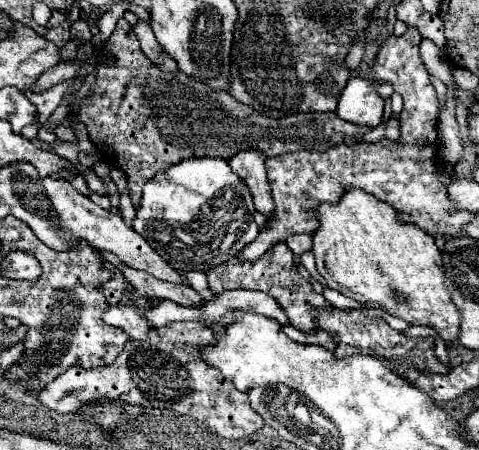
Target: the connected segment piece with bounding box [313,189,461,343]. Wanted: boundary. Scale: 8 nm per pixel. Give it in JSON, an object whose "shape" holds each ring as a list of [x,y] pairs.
{"shape":[[[349,189],[337,203],[321,201],[313,209],[317,217],[317,231],[313,233],[313,253],[317,261],[317,271],[331,289],[355,299],[361,305],[383,309],[393,317],[399,317],[411,325],[427,325],[437,331],[437,335],[451,343],[459,333],[459,311],[451,303],[451,297],[443,283],[443,269],[439,249],[435,239],[417,229],[417,225],[403,223],[397,215],[397,209],[385,205],[377,197],[369,197],[361,189]]]}

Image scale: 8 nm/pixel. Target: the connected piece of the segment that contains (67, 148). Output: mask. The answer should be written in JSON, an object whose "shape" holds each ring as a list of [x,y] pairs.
{"shape":[[[37,137],[32,140],[32,143],[39,149],[43,148],[43,150],[55,152],[59,156],[65,158],[69,162],[71,162],[79,171],[85,172],[90,168],[82,166],[78,161],[78,152],[79,149],[76,144],[70,142],[60,142],[59,147],[52,147],[50,144],[45,144]]]}

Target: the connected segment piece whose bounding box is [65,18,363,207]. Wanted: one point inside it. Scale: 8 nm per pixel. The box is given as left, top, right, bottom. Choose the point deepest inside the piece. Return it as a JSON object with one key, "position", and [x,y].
{"position":[145,119]}

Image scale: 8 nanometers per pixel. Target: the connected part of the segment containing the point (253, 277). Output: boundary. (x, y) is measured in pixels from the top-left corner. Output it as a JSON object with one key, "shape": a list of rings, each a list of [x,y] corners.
{"shape":[[[285,243],[273,245],[273,249],[263,253],[263,257],[259,257],[257,261],[237,261],[233,257],[231,261],[217,265],[215,269],[209,269],[207,279],[209,279],[209,289],[213,291],[213,295],[223,293],[225,289],[259,289],[259,291],[265,291],[267,295],[275,297],[275,301],[279,301],[279,305],[287,311],[291,325],[299,331],[317,329],[315,307],[329,307],[331,305],[329,301],[325,301],[323,295],[313,291],[313,285],[305,277],[299,275],[299,269],[293,265],[293,253],[291,253],[291,249],[287,249]]]}

